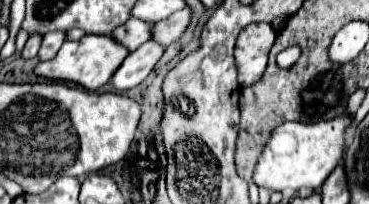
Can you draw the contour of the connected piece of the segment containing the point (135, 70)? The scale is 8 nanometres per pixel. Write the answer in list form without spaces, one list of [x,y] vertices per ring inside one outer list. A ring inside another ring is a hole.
[[[148,41],[140,45],[136,51],[130,51],[130,55],[122,61],[122,65],[112,75],[114,89],[126,91],[140,85],[146,79],[146,75],[156,67],[162,53],[164,53],[164,47],[154,41]]]

